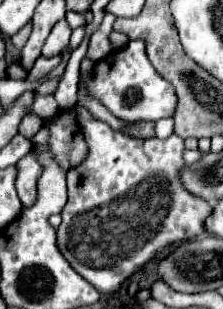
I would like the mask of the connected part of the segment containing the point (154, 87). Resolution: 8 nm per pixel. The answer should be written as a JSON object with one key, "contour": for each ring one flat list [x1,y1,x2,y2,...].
{"contour":[[130,41,120,51,112,51,108,57,98,61,88,75,80,75,80,83,86,87,90,97,98,99,122,121,158,121,162,117,172,117,174,113,174,87,170,87,170,83,150,65,142,41]]}

